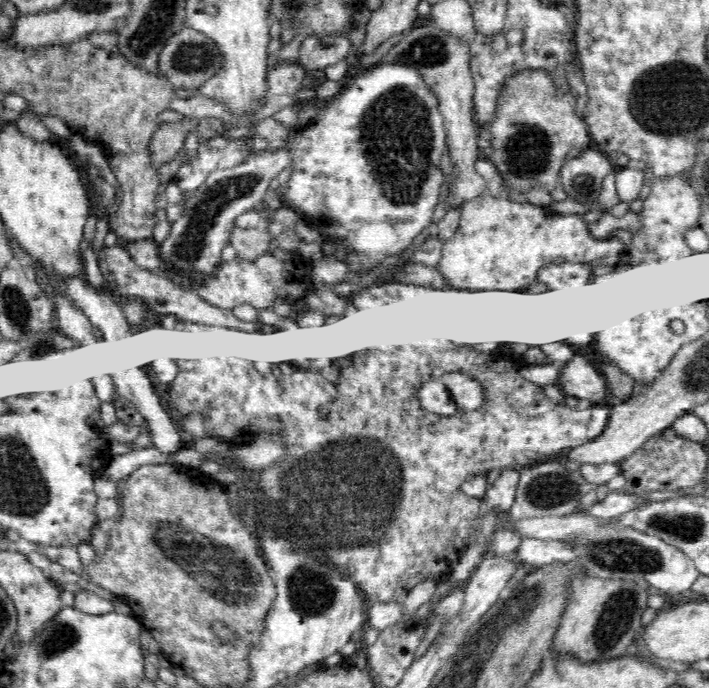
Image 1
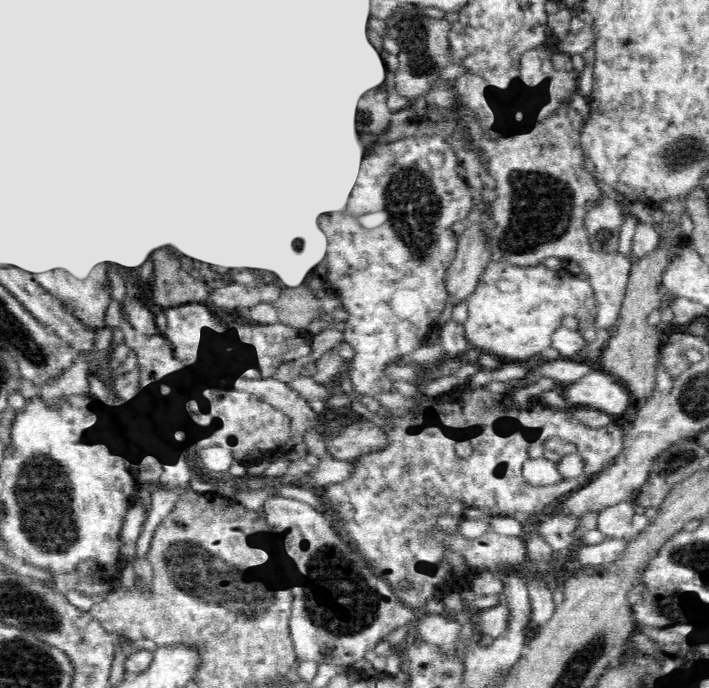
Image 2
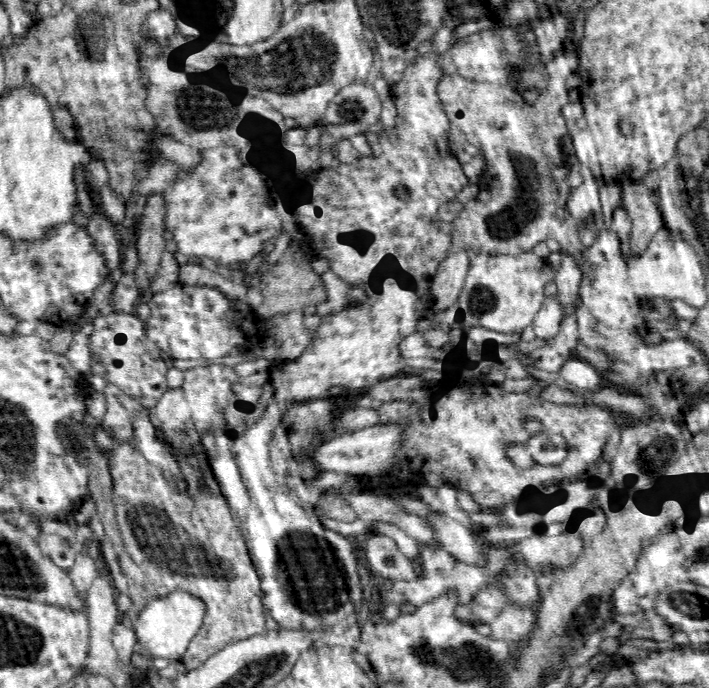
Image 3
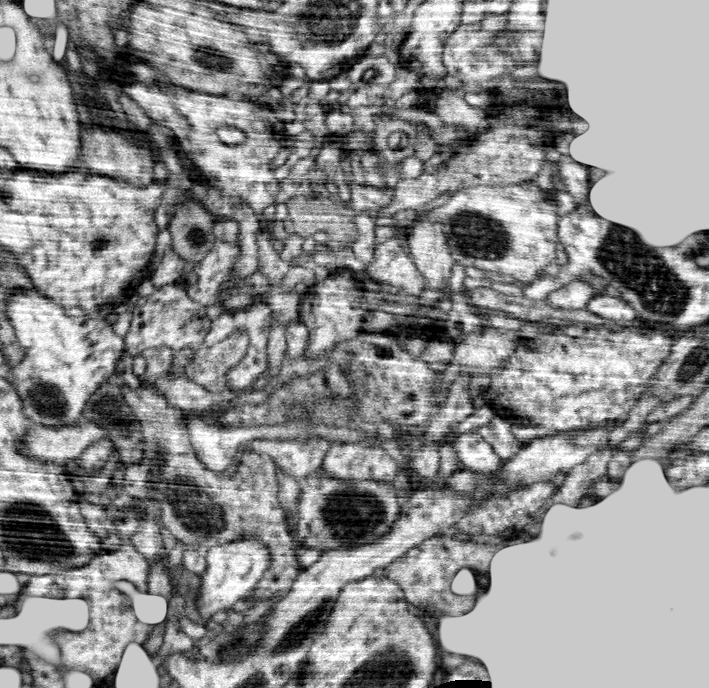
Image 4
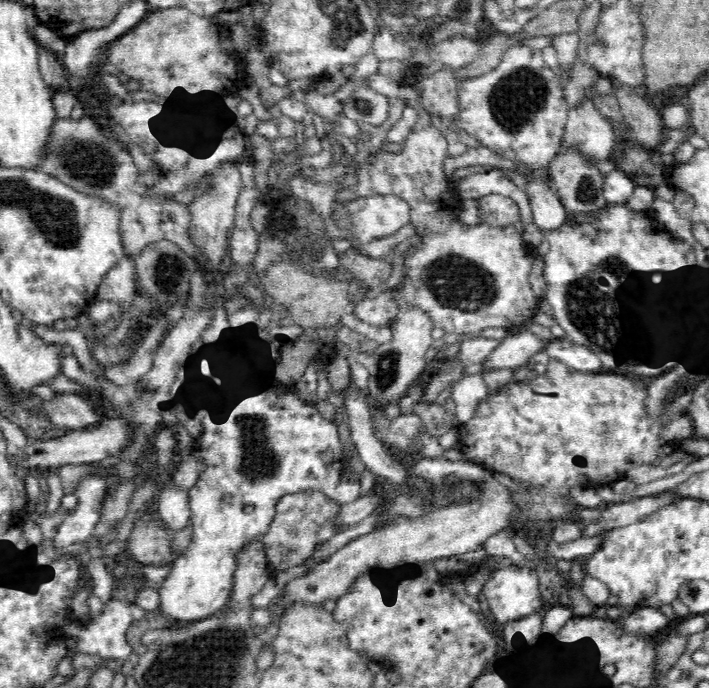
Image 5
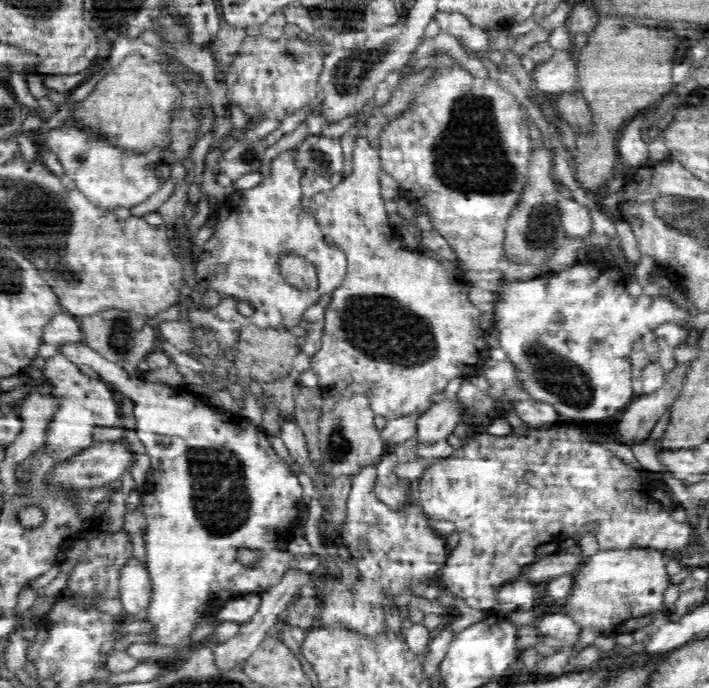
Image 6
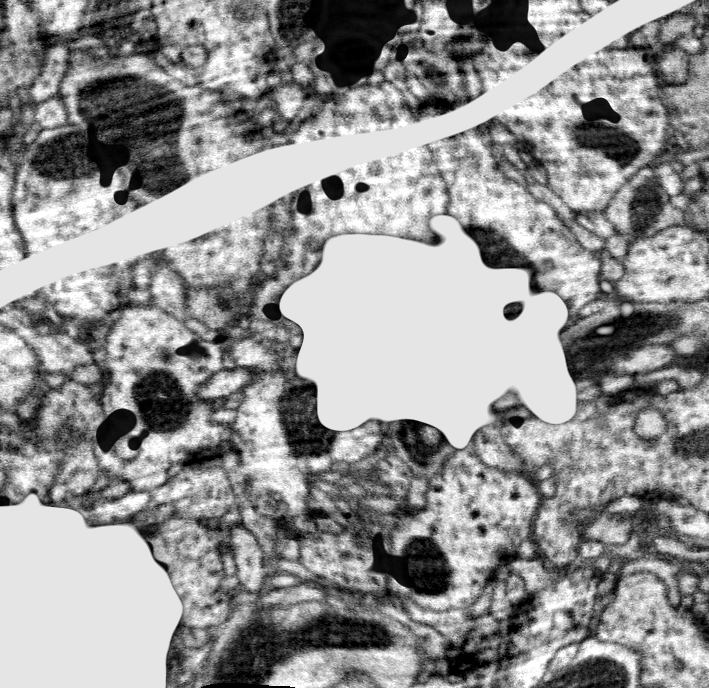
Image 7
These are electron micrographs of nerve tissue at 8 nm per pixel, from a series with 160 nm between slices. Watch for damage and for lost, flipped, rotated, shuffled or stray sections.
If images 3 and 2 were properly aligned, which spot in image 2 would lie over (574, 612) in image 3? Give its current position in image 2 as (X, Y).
(591, 626)

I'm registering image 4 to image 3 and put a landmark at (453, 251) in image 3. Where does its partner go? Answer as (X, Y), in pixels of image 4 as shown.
(443, 187)

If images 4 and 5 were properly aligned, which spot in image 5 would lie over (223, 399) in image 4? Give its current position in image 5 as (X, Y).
(192, 434)

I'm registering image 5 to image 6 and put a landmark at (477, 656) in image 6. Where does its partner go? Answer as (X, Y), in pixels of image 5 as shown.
(519, 604)

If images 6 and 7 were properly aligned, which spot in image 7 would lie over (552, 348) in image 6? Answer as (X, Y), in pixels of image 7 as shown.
(660, 294)

